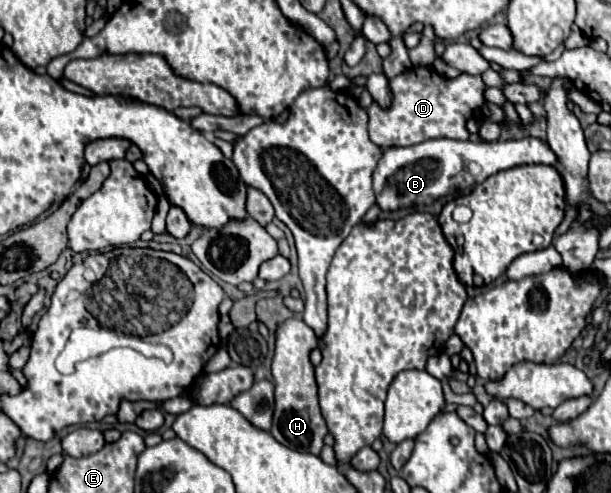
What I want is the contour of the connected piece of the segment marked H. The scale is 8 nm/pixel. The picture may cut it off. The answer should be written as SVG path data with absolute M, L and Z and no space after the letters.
M296 317L286 319L276 329L272 377L276 387L276 407L274 425L270 429L272 437L290 449L320 455L324 445L324 435L328 433L326 421L318 407L318 385L314 379L314 365L310 363L312 349L318 347L318 339L310 333L310 327Z

